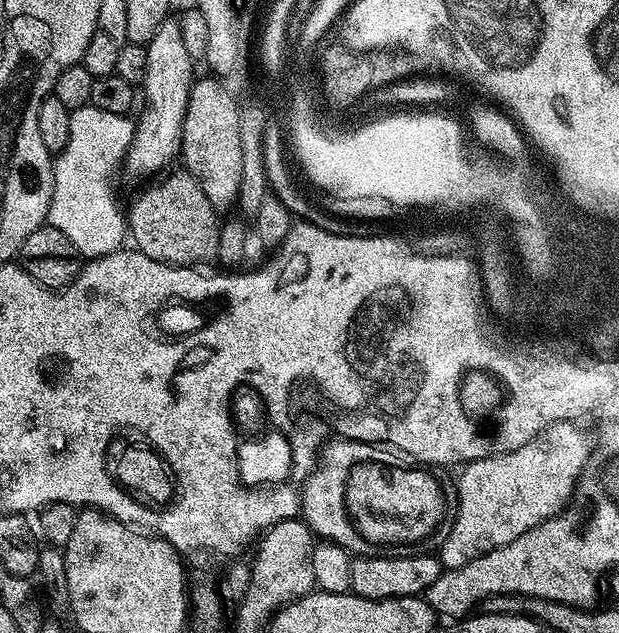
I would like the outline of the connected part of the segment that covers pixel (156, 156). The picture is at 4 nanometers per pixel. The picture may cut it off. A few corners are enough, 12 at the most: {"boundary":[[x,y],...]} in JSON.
{"boundary":[[166,19],[146,45],[146,109],[124,157],[157,177],[179,159],[196,60]]}

